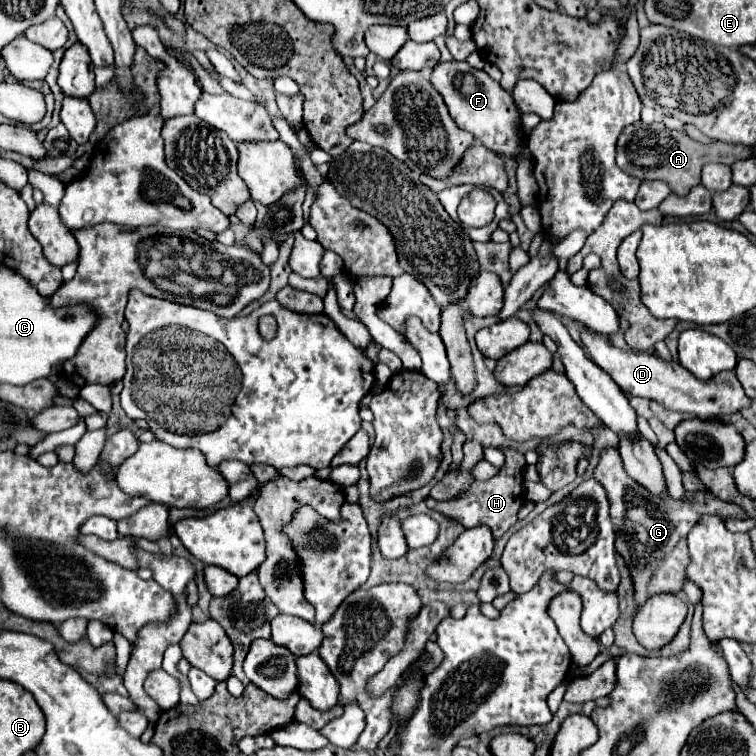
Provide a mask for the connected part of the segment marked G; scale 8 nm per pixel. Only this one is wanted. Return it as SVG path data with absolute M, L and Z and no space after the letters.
M604 448L600 452L600 462L594 468L594 478L606 488L608 500L610 500L610 516L616 530L616 550L626 560L636 588L636 604L642 606L650 596L660 592L678 592L688 580L686 568L690 562L686 536L692 530L692 526L704 516L704 514L716 514L720 518L738 518L746 520L748 514L742 506L736 506L732 502L724 502L710 492L694 492L690 502L684 500L672 500L670 496L656 498L650 494L644 486L640 486L636 480L632 480L622 464L618 448Z

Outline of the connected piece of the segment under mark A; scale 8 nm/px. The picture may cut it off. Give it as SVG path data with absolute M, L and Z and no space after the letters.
M636 122L636 124L628 126L622 132L616 150L618 150L616 164L620 166L620 170L624 170L626 174L632 174L640 180L662 180L678 196L686 196L690 192L690 188L700 184L700 170L704 164L722 162L722 164L730 166L738 160L746 160L748 156L754 154L754 150L750 146L736 146L736 144L726 144L726 142L710 142L710 144L696 142L680 130L666 128L662 122L652 122L652 124Z

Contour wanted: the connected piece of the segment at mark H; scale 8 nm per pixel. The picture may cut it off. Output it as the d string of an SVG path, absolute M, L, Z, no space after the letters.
M504 450L506 464L500 468L500 474L490 478L488 482L474 482L468 494L454 498L450 502L438 502L432 498L426 498L426 504L430 510L436 510L452 520L458 520L464 528L476 528L476 526L488 526L492 530L494 540L498 540L512 524L518 520L518 510L526 502L524 496L524 468L526 460L516 450Z

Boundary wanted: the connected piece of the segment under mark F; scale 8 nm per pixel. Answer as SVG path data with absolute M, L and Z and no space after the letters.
M440 62L432 72L432 86L444 98L452 120L466 132L474 134L486 148L502 156L516 156L522 150L522 132L520 132L520 112L514 106L510 92L502 90L484 70L468 66L468 62Z

